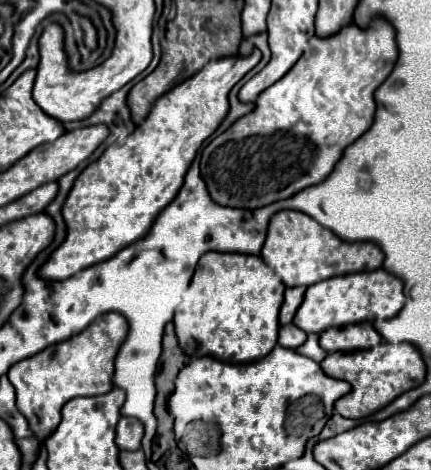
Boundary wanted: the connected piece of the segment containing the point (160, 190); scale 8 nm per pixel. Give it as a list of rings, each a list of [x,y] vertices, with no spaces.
[[[257,47],[247,57],[235,55],[235,57],[221,57],[217,61],[209,61],[199,73],[195,73],[193,77],[185,79],[183,83],[175,85],[161,99],[157,99],[149,117],[129,137],[115,141],[113,145],[109,145],[105,149],[105,153],[97,161],[87,165],[83,169],[83,173],[77,177],[77,181],[63,205],[67,237],[61,243],[61,247],[57,251],[53,251],[49,261],[41,267],[41,277],[51,279],[51,281],[67,279],[73,273],[79,273],[95,263],[111,259],[113,255],[117,255],[121,249],[125,249],[133,241],[139,241],[141,237],[145,237],[147,231],[151,229],[153,221],[157,219],[157,215],[177,197],[177,191],[181,189],[185,175],[187,175],[197,151],[201,149],[203,141],[209,139],[217,131],[221,121],[227,117],[227,113],[229,113],[227,95],[229,95],[231,87],[237,81],[241,81],[259,61],[261,61],[261,51]]]

